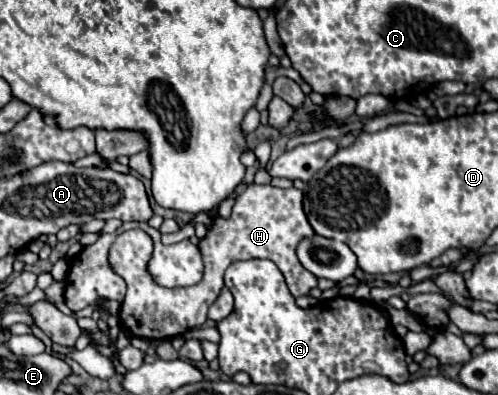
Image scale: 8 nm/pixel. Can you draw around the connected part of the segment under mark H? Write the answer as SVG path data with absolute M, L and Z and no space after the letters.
M249 184L239 194L231 216L221 218L217 216L207 230L205 238L199 240L199 250L203 254L205 274L199 284L189 288L163 288L157 286L147 274L149 254L153 252L153 240L143 230L129 230L117 236L109 250L111 266L125 278L127 282L127 296L119 310L121 328L131 338L143 340L171 340L175 336L185 334L191 328L201 328L207 320L209 306L217 300L223 288L223 274L229 264L237 260L249 258L267 258L277 264L283 272L285 282L291 294L305 296L311 288L317 286L317 278L305 270L295 254L297 244L303 238L311 238L315 230L311 228L305 212L303 212L303 192L297 188L275 188L271 184L257 186Z

